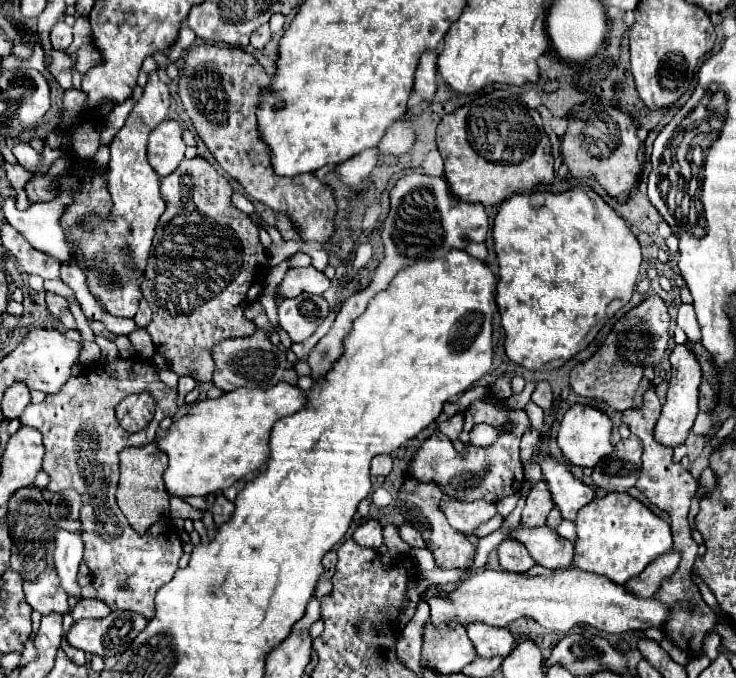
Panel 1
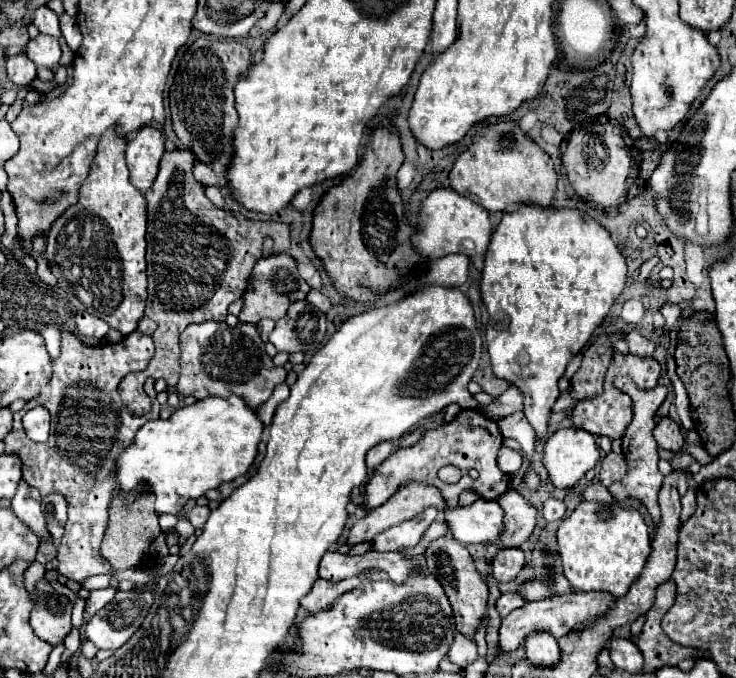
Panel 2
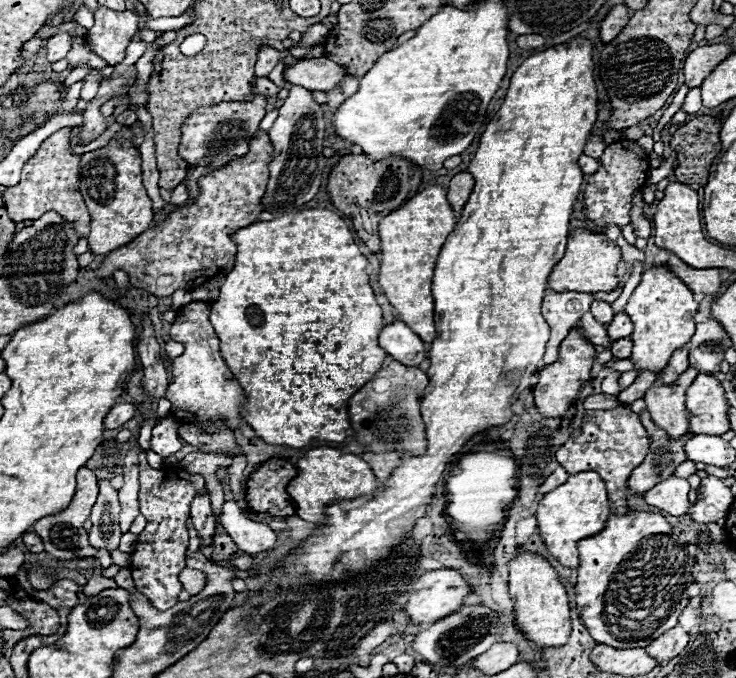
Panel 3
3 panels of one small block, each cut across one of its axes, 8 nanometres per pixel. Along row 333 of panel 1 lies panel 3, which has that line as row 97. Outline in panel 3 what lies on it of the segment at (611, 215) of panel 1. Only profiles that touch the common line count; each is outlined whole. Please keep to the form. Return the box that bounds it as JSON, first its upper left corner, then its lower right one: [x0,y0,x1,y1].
[278,36,598,592]

